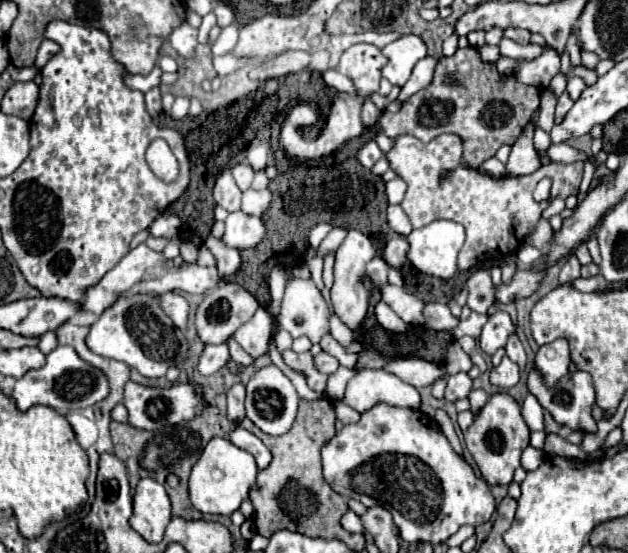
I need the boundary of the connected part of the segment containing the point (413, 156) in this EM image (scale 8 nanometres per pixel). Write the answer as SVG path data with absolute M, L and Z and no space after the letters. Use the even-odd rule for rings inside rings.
M442 134L430 142L420 142L412 136L396 136L392 150L384 156L390 168L408 184L400 206L408 214L414 228L422 228L440 218L460 222L466 228L466 242L458 254L460 272L470 272L480 262L500 258L500 244L514 244L516 250L518 244L534 232L542 212L548 208L548 200L536 202L532 198L532 192L542 178L552 180L550 198L568 198L578 194L584 174L584 162L578 160L572 164L550 162L528 176L494 178L464 164L462 140L454 134Z

